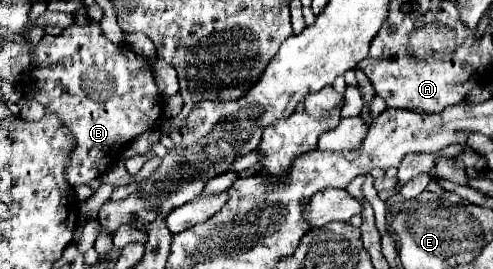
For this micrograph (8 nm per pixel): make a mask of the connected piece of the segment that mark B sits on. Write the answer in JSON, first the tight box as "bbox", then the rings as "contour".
{"bbox":[20,21,162,187],"contour":[[[90,21],[86,27],[70,25],[60,35],[44,35],[32,55],[34,63],[34,83],[32,91],[26,93],[20,101],[20,117],[22,119],[42,119],[48,113],[56,113],[62,117],[64,125],[72,131],[76,137],[76,151],[72,153],[70,167],[66,173],[66,179],[72,187],[76,185],[88,185],[92,179],[98,179],[106,167],[116,161],[122,153],[122,149],[144,131],[150,131],[158,125],[162,115],[162,97],[156,89],[152,65],[138,57],[132,49],[124,45],[114,45],[104,37],[100,31],[100,23]]]}

